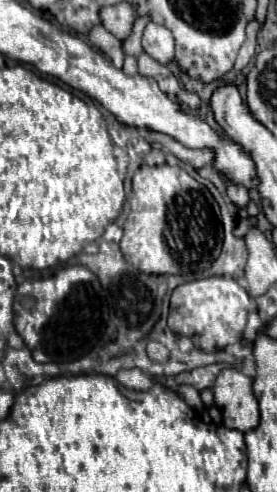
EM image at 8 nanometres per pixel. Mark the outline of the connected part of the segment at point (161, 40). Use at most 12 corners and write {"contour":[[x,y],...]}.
{"contour":[[155,22],[143,32],[143,50],[157,62],[173,60],[173,34]]}

